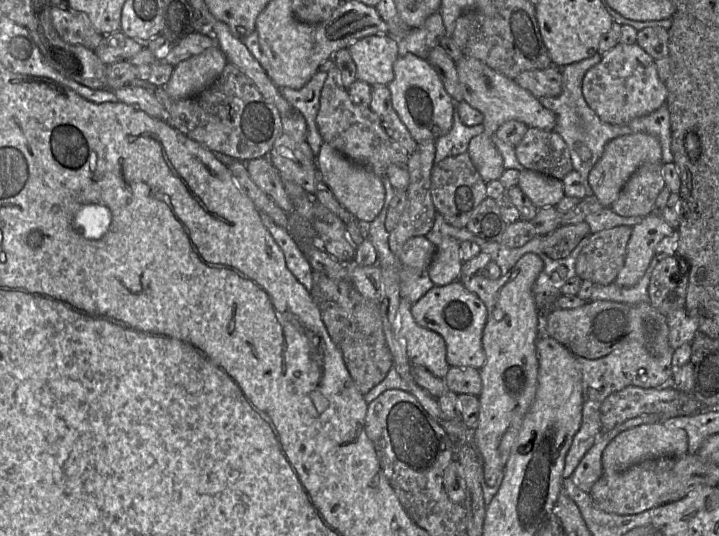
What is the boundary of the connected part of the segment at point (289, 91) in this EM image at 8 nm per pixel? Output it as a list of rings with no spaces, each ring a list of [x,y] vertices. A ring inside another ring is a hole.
[[[318,70],[301,89],[279,87],[282,95],[290,105],[303,115],[307,124],[305,142],[310,146],[314,157],[317,157],[323,144],[316,125],[316,116],[320,107],[321,90],[327,76],[328,71],[322,72]]]

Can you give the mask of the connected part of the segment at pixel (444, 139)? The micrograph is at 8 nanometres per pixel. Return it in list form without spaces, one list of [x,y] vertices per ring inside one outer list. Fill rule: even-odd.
[[[455,104],[451,129],[447,134],[435,140],[434,164],[448,156],[467,153],[470,140],[483,132],[484,126],[482,123],[476,126],[463,124],[457,111],[457,104]]]

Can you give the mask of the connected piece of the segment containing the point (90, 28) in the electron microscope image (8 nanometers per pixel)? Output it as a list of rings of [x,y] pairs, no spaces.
[[[52,5],[51,18],[58,35],[71,44],[95,50],[104,38],[84,14],[70,8],[62,9]]]

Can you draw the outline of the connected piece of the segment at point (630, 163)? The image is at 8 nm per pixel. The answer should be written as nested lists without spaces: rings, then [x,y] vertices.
[[[633,133],[609,141],[600,159],[588,175],[588,182],[594,195],[603,207],[610,207],[635,170],[644,163],[662,163],[662,149],[659,140],[650,134]]]

